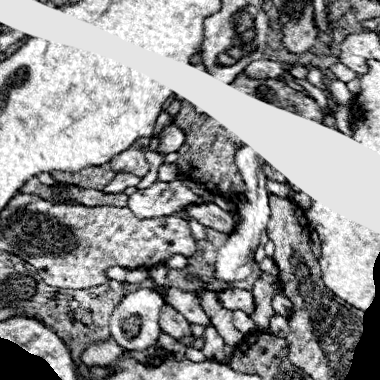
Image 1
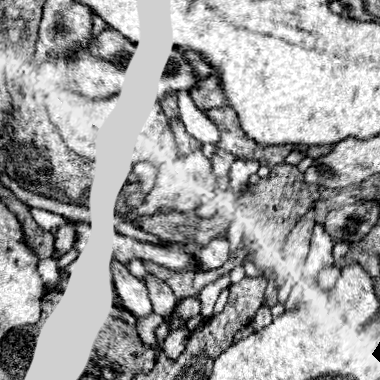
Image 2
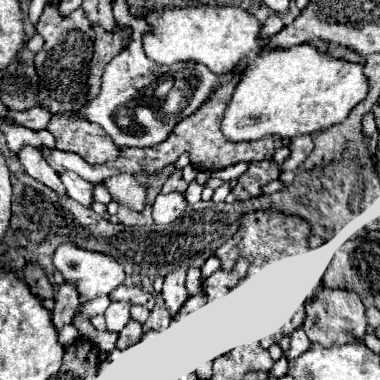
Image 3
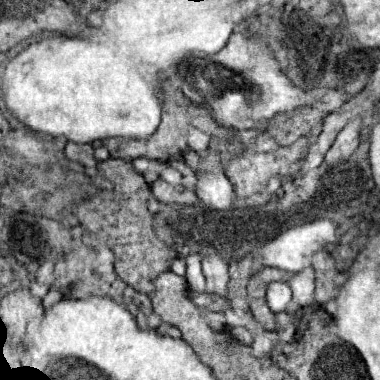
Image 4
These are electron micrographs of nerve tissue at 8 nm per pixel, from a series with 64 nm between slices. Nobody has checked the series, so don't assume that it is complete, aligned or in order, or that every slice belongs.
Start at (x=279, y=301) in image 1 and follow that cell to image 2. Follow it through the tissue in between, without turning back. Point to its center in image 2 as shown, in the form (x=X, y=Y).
(x=175, y=344)

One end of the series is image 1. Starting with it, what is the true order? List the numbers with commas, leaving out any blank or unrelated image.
1, 2, 4, 3

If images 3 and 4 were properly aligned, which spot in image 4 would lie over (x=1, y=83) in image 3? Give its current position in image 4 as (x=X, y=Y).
(x=374, y=59)

